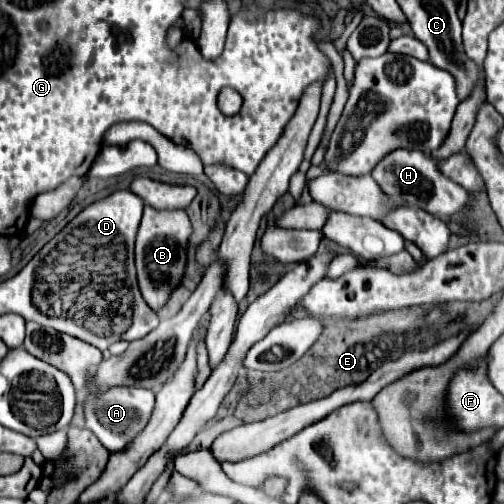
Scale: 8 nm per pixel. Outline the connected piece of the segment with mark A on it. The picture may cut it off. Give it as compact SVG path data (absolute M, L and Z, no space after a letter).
M140 387L106 389L104 393L100 393L100 397L84 395L82 401L84 401L86 427L98 437L98 441L110 453L126 449L126 445L144 429L154 409L154 393L150 389L140 389Z

